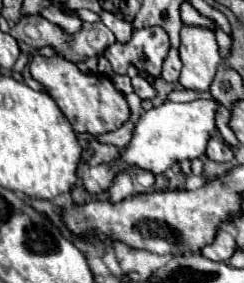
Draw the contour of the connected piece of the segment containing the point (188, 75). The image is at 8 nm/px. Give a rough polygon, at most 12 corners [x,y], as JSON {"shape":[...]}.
{"shape":[[183,25],[179,83],[207,91],[221,61],[215,31]]}

